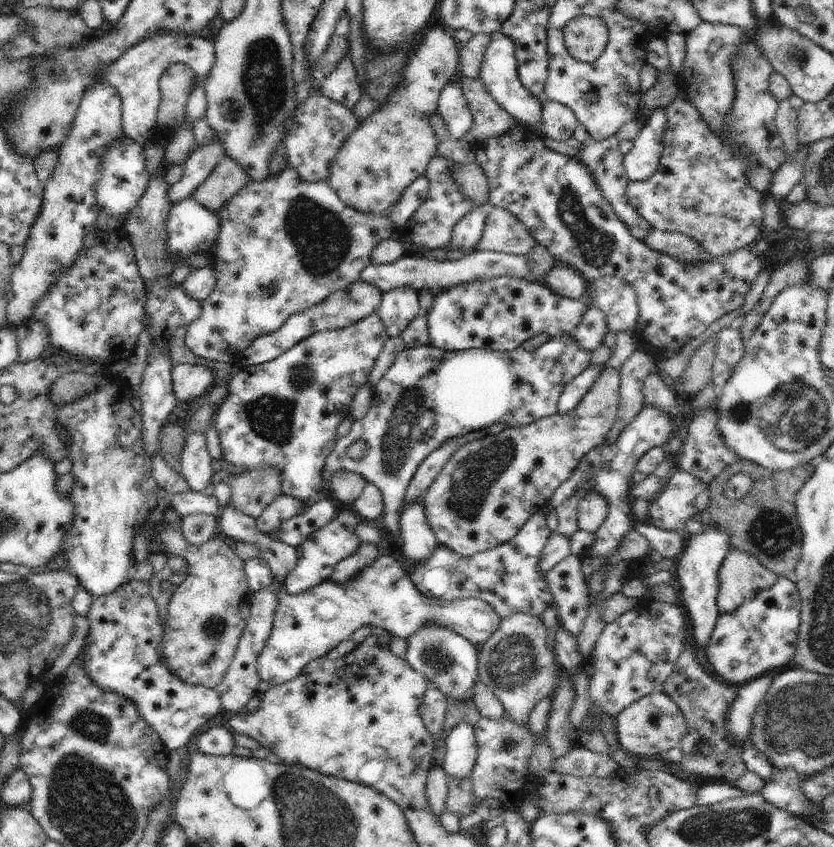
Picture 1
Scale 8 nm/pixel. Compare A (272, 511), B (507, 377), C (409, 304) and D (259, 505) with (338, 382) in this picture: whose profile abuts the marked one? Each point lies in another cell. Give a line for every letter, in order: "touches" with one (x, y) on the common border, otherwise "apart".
A: touches (292, 496)
B: touches (324, 464)
C: touches (382, 324)
D: touches (269, 466)

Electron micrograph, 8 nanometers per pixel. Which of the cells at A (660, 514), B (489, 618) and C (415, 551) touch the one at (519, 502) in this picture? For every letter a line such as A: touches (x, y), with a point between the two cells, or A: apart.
A: apart
B: apart
C: touches (428, 521)

